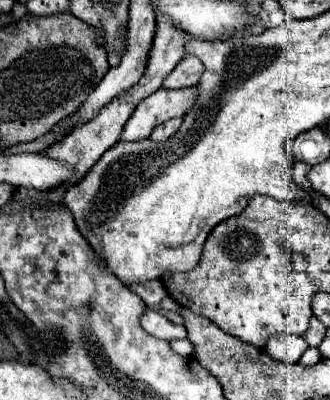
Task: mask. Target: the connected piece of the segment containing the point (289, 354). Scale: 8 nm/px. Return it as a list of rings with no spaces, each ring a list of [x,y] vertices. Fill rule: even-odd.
[[[276,333],[270,337],[268,343],[270,345],[264,347],[268,355],[284,363],[298,363],[302,353],[308,349],[308,343],[300,335],[292,335],[292,333]]]

